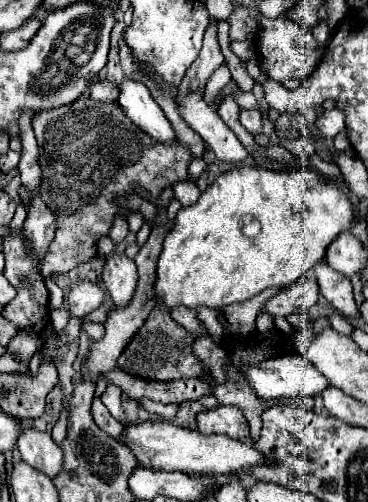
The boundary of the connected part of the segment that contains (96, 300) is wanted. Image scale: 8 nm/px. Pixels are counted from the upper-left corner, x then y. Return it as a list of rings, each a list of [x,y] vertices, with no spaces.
[[[78,280],[70,286],[70,292],[64,294],[64,302],[75,317],[83,318],[102,304],[104,296],[106,292],[100,288],[98,282]]]

